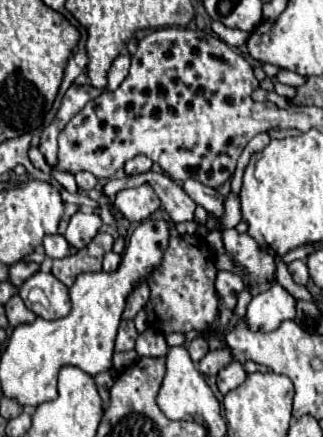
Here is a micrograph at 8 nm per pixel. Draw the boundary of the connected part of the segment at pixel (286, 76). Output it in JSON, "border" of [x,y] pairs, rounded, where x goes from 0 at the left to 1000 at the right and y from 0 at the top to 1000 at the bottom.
{"border":[[[870,158],[858,169],[854,178],[867,190],[907,199],[923,199],[941,192],[947,185],[947,176],[938,176],[913,165]]]}

